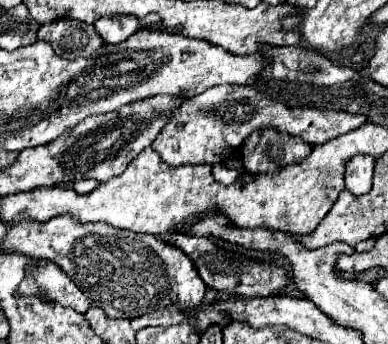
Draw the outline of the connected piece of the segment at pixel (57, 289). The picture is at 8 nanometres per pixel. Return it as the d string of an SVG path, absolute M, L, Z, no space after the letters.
M38 262L30 276L20 282L20 296L38 296L44 294L50 302L70 306L76 312L84 314L90 306L90 300L76 288L76 284L52 262Z

